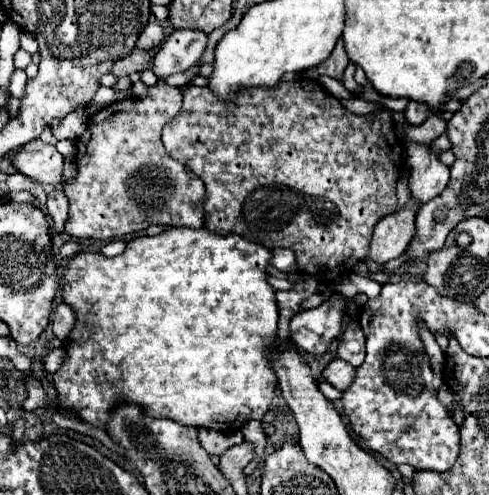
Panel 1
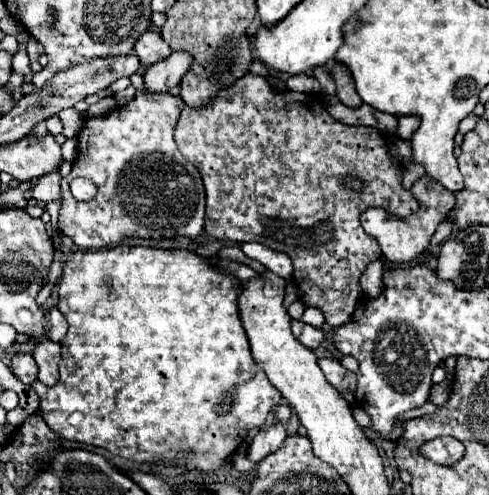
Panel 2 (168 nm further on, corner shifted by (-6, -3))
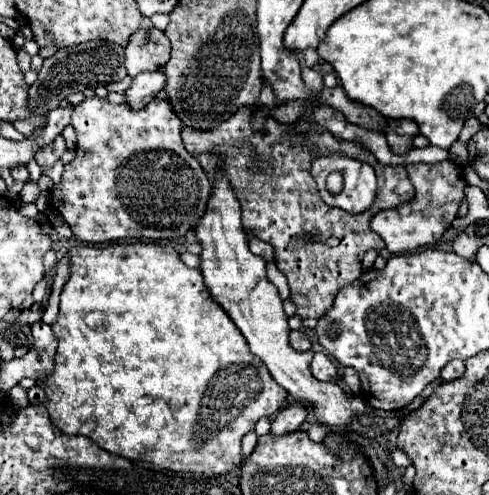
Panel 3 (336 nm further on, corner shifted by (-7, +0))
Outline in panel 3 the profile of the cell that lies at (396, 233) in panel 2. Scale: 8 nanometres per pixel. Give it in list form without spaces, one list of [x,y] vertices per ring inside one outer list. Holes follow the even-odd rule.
[[[450,159],[434,165],[426,165],[426,163],[406,165],[406,171],[416,191],[412,203],[404,203],[394,209],[384,209],[372,219],[372,229],[384,239],[386,249],[394,255],[432,247],[442,237],[442,233],[452,225],[452,221],[458,217],[462,191],[466,187],[462,169]]]

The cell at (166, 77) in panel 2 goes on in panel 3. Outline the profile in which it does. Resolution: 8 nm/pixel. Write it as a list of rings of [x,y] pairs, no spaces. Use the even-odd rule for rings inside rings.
[[[154,71],[154,73],[140,73],[132,85],[126,89],[124,97],[126,97],[126,105],[132,107],[132,111],[140,111],[144,109],[150,99],[154,99],[154,95],[158,91],[162,91],[164,87],[164,73],[162,71]]]

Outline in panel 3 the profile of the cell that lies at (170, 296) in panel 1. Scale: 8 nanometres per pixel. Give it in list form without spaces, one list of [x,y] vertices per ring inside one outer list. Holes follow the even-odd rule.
[[[126,243],[126,245],[108,245],[108,247],[90,247],[78,245],[70,249],[70,279],[60,295],[60,313],[56,323],[52,323],[52,331],[58,339],[56,365],[44,383],[44,405],[50,413],[52,423],[70,435],[90,437],[98,447],[108,453],[126,457],[130,461],[148,461],[162,469],[182,471],[182,473],[202,473],[202,475],[222,475],[232,469],[238,469],[242,463],[240,439],[254,429],[260,417],[272,417],[284,405],[288,393],[272,379],[262,361],[248,351],[246,339],[236,331],[236,325],[228,317],[228,313],[210,297],[202,273],[198,269],[188,269],[178,253],[170,245],[156,243]]]

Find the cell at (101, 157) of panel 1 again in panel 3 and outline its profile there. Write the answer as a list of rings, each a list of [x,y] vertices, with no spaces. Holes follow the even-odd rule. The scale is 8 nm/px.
[[[98,95],[74,107],[72,127],[78,133],[76,157],[64,165],[62,181],[50,191],[50,205],[64,217],[74,237],[84,243],[118,239],[180,239],[196,227],[210,199],[210,179],[182,143],[182,123],[164,99],[152,99],[142,111],[112,105]]]

